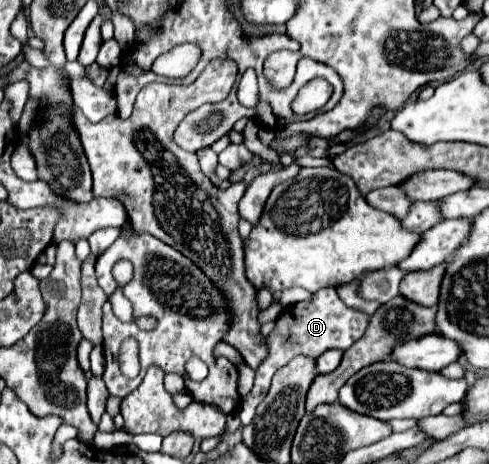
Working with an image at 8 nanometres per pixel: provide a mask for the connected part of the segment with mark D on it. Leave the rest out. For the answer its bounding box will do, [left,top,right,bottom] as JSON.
[238,288,368,426]

